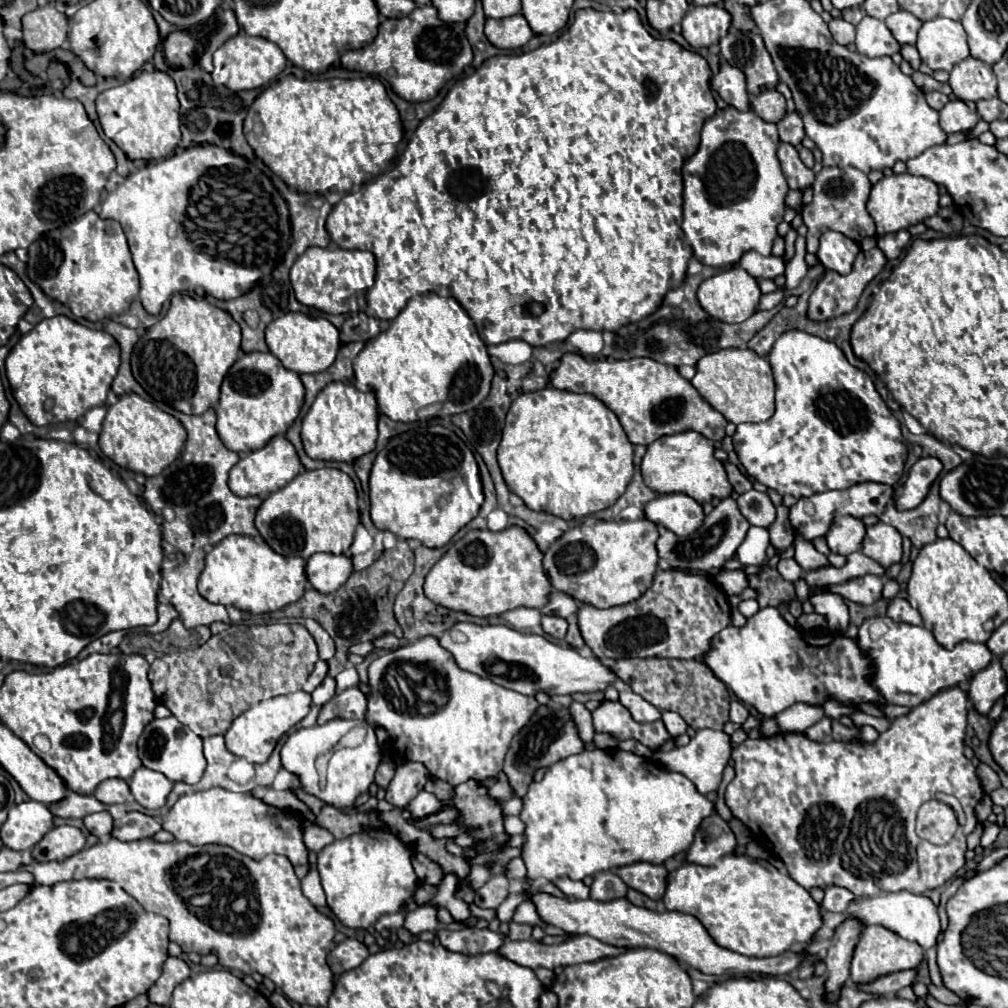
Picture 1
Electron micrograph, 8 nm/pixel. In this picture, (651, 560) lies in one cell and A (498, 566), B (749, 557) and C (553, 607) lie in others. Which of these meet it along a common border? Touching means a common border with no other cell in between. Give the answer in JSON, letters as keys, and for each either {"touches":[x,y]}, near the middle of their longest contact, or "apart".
{"A":{"touches":[545,572]},"B":"apart","C":{"touches":[567,594]}}

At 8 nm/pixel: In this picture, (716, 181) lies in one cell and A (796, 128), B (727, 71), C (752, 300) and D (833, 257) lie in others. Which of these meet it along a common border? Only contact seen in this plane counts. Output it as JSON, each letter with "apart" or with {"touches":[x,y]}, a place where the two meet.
{"A":{"touches":[777,132]},"B":{"touches":[738,108]},"C":{"touches":[726,267]},"D":"apart"}

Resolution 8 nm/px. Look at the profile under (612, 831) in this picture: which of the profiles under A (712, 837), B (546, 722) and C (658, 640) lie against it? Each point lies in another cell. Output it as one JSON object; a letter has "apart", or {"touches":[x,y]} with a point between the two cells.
{"A":{"touches":[696,831]},"B":{"touches":[565,758]},"C":"apart"}

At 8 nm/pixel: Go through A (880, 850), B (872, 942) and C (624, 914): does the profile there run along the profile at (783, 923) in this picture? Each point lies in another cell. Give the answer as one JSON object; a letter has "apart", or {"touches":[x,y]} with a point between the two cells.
{"A":{"touches":[796,880]},"B":"apart","C":{"touches":[725,946]}}

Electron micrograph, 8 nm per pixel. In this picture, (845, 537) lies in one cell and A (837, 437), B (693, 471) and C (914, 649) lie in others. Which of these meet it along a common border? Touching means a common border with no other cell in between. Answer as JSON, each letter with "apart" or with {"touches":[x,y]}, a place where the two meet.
{"A":"apart","B":"apart","C":"apart"}

